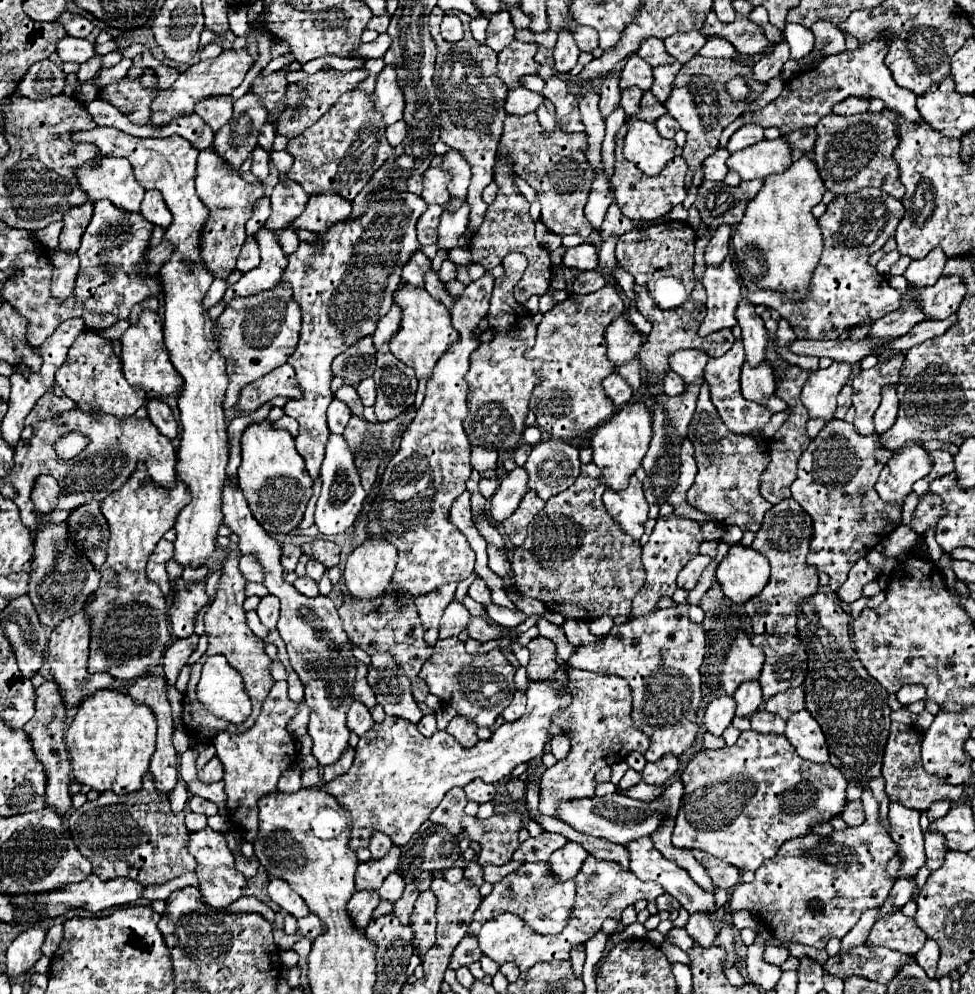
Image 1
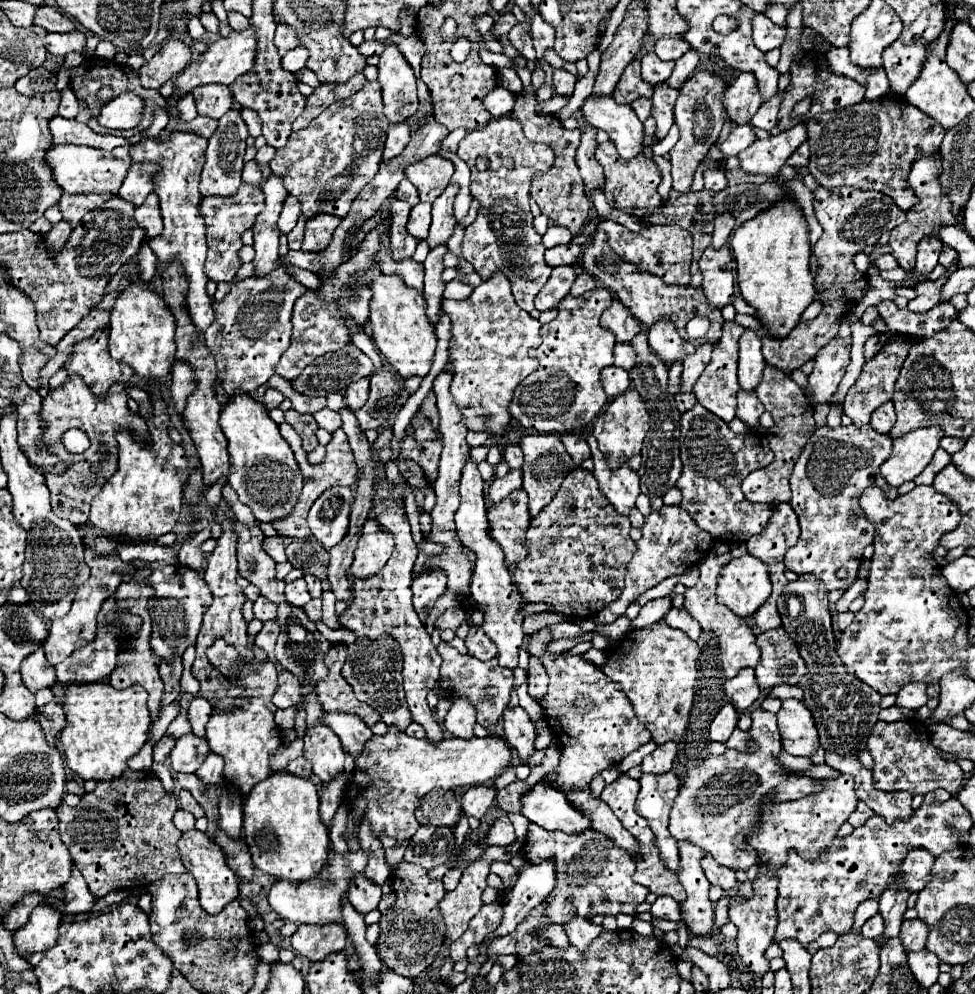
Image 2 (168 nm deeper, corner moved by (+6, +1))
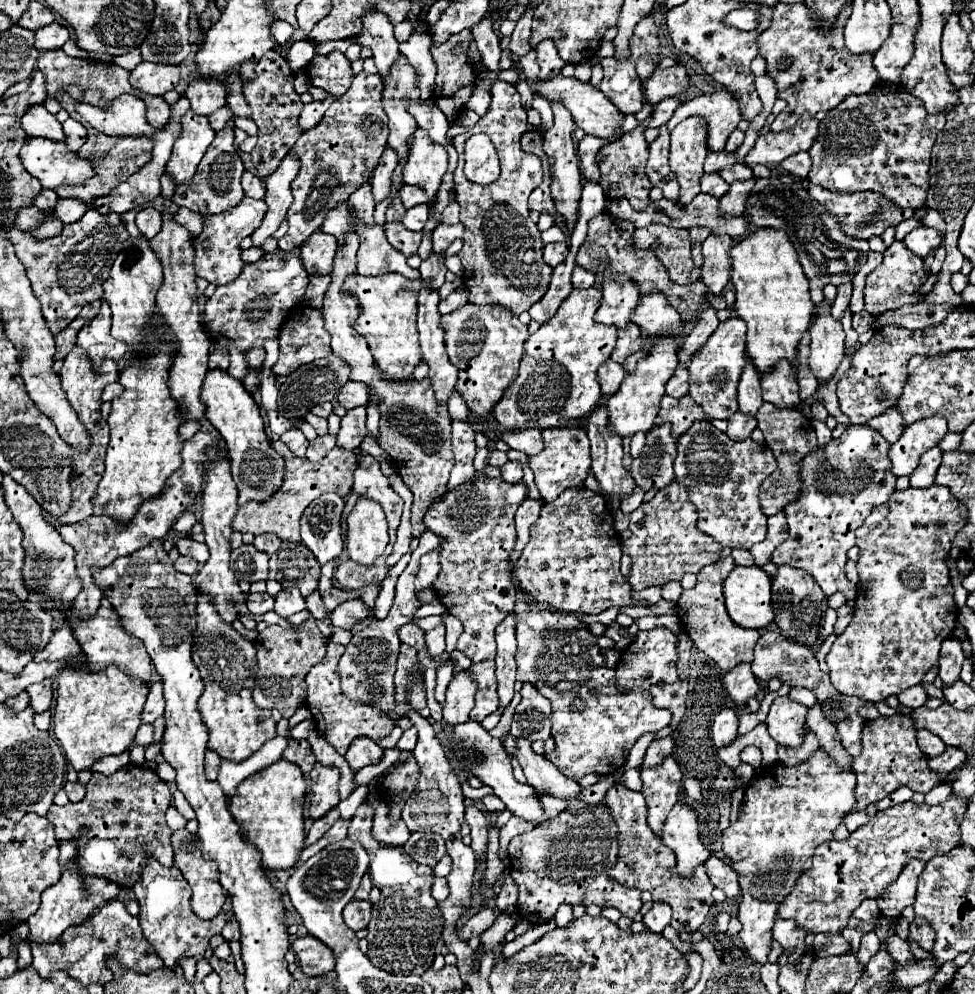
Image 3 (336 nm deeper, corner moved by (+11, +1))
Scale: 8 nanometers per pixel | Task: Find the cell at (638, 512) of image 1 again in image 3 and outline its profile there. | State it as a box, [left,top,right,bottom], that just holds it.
[587,405,635,499]

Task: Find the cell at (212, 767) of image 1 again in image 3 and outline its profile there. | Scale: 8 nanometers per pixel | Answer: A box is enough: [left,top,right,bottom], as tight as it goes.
[205,751,221,781]

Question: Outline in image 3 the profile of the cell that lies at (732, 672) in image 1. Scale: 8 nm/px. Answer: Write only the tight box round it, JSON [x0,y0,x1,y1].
[677,557,759,671]

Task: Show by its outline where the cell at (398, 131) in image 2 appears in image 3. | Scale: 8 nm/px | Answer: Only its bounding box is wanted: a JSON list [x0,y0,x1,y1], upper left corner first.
[373,149,397,203]

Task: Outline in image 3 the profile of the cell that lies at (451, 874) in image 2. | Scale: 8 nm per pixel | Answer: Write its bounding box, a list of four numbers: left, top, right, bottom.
[431,877,449,901]

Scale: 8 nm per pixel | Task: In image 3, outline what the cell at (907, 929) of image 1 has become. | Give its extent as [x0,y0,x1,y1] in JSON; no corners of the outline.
[909,917,935,953]

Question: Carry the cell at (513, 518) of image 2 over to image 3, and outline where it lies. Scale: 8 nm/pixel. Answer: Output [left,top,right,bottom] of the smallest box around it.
[425,477,528,663]

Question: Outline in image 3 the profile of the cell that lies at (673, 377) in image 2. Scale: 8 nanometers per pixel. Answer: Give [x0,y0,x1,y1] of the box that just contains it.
[667,365,689,399]

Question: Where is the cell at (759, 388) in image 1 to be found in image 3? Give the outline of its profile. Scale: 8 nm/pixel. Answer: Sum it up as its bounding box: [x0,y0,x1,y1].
[727,413,757,441]

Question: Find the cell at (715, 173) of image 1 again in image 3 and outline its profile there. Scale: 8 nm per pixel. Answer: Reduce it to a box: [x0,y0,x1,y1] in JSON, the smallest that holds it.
[701,173,729,199]

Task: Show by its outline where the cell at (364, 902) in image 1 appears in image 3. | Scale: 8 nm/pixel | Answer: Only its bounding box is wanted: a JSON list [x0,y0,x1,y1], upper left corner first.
[293,935,333,977]

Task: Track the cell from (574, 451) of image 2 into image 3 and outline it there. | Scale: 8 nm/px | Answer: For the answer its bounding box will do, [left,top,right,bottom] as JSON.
[529,427,591,503]

